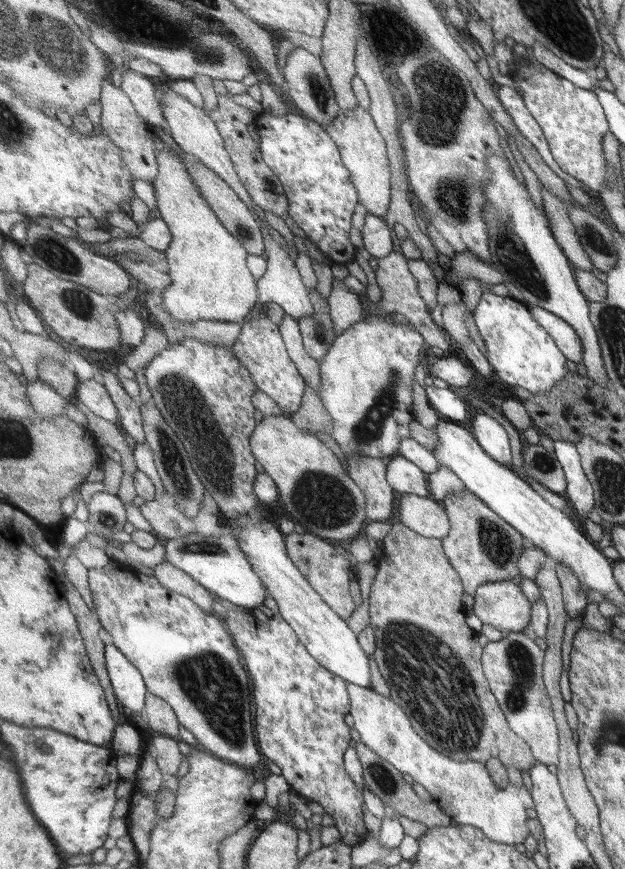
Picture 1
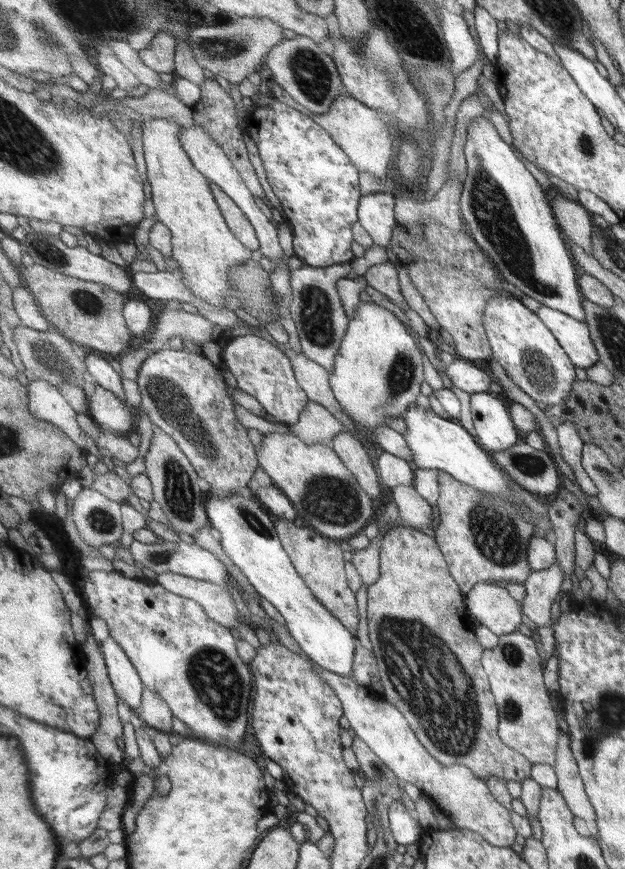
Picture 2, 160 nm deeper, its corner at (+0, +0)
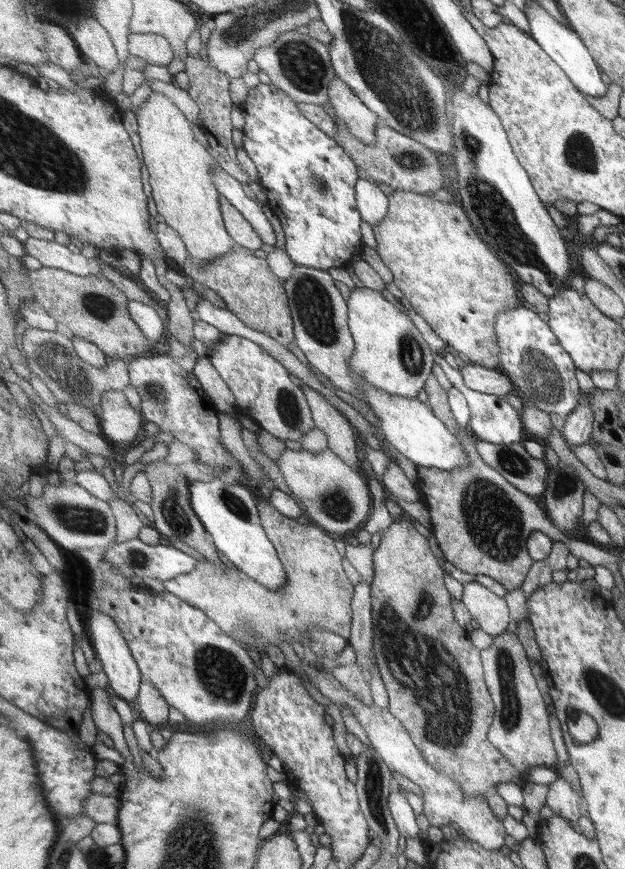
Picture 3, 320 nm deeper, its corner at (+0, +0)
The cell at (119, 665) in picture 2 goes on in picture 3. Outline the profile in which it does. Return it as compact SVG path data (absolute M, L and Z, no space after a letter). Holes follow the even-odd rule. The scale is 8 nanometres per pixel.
M90 611L88 625L91 645L100 658L100 663L103 665L110 686L122 699L135 700L135 696L137 697L140 693L143 676L131 647L127 644L127 640L123 638L118 622L115 622L111 616L103 611Z

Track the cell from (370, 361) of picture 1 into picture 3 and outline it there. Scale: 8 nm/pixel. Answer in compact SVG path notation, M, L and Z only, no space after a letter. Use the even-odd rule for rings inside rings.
M355 287L348 298L350 309L350 329L356 340L356 353L351 359L352 377L362 388L362 384L367 381L373 386L387 391L393 396L417 398L419 392L426 387L426 382L433 375L433 351L431 346L425 342L421 336L419 328L415 322L399 310L395 304L391 304L381 291L367 287Z

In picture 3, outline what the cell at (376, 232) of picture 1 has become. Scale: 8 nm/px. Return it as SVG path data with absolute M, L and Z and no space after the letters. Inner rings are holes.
M364 175L358 178L355 188L359 212L362 212L363 220L374 229L389 212L389 191L382 185L369 182Z

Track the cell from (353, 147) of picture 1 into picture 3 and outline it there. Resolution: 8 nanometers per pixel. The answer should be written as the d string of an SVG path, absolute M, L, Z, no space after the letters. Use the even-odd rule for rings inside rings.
M335 77L330 86L330 103L334 114L347 124L351 134L355 134L365 144L374 145L377 141L379 116L356 96L351 85L343 79Z

